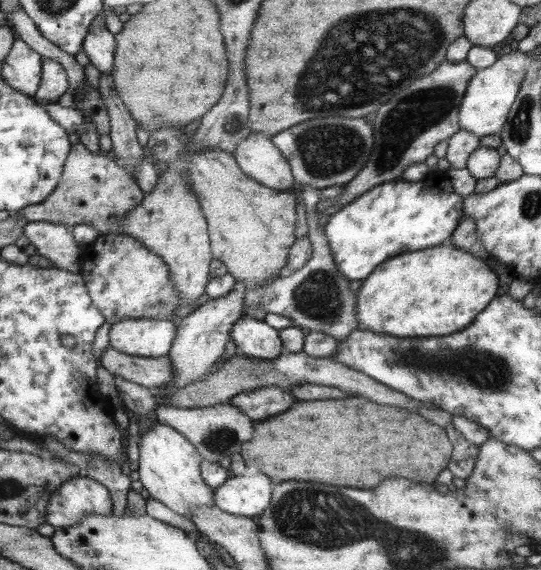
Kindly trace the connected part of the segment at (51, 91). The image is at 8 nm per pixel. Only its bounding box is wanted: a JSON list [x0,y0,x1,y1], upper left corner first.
[33,59,70,106]

